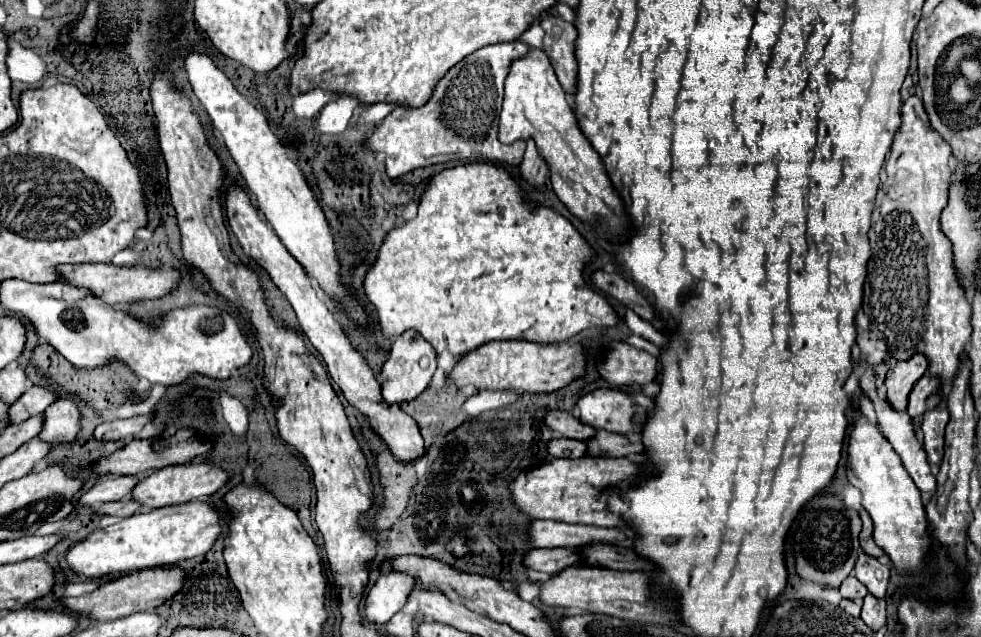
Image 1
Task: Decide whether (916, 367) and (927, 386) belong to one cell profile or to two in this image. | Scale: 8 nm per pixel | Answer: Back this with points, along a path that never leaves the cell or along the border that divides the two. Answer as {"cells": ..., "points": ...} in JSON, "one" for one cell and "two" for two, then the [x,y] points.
{"cells":"two","points":[[907,412],[908,397],[910,391],[918,382],[918,379],[921,379],[925,374],[927,374]]}

